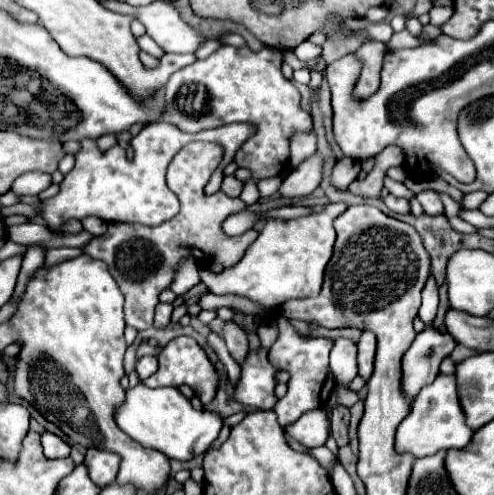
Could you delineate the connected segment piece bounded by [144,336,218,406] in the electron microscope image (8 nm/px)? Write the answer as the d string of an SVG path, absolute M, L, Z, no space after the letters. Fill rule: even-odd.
M178 336L174 340L170 340L162 352L158 354L158 372L152 374L144 384L148 384L150 388L156 388L156 386L190 386L194 390L194 394L200 398L200 402L206 406L214 394L216 394L216 388L218 388L218 372L216 368L212 366L212 362L208 360L206 352L198 346L198 342L190 336Z

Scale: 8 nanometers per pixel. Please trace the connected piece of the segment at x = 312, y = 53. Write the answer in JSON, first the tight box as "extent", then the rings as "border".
{"extent":[294,42,320,61],"border":[[[302,42],[302,44],[294,50],[294,54],[296,54],[301,61],[307,61],[310,60],[310,58],[316,58],[316,56],[320,54],[320,48],[314,46],[314,44],[310,44],[310,42]]]}

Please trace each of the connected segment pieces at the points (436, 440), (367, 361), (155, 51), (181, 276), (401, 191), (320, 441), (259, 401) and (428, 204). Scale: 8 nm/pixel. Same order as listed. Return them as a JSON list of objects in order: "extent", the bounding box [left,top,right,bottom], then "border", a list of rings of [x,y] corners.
[{"extent":[396,376,474,458],"border":[[[436,376],[436,380],[422,388],[414,400],[412,412],[408,418],[398,426],[396,432],[396,450],[398,452],[412,452],[414,458],[436,454],[438,450],[450,448],[464,448],[474,436],[474,430],[466,424],[464,410],[458,400],[456,392],[456,376]]]},{"extent":[358,330,376,380],"border":[[[364,330],[358,340],[358,368],[364,380],[368,380],[374,370],[374,356],[376,356],[376,336],[370,330]]]},{"extent":[138,36,164,58],"border":[[[150,36],[138,38],[138,44],[140,44],[140,48],[142,48],[144,52],[148,52],[148,54],[152,54],[152,56],[156,56],[156,58],[162,58],[162,56],[164,56],[164,50],[162,50]]]},{"extent":[169,256,200,296],"border":[[[188,256],[188,258],[184,258],[184,260],[180,262],[180,266],[178,266],[179,269],[169,287],[177,296],[184,295],[194,287],[194,284],[200,282],[200,278],[198,278],[198,268],[192,268],[192,262],[194,262],[192,256]]]},{"extent":[384,175,415,200],"border":[[[387,175],[384,177],[384,187],[387,188],[392,195],[398,198],[410,200],[415,196],[410,190],[408,190],[408,188],[406,188],[406,186],[404,186],[403,183],[395,182]]]},{"extent":[284,408,330,448],"border":[[[320,408],[316,412],[306,412],[304,416],[300,416],[296,424],[286,426],[284,430],[306,448],[316,448],[326,444],[330,436],[330,420],[326,410]]]},{"extent":[234,347,280,410],"border":[[[261,347],[258,351],[248,350],[246,360],[240,366],[240,380],[234,388],[234,400],[240,402],[246,408],[262,408],[262,410],[272,410],[274,404],[278,402],[274,388],[276,388],[276,374],[280,372],[274,364],[270,364],[268,359],[269,350]]]},{"extent":[418,190,442,216],"border":[[[428,190],[428,192],[418,194],[418,200],[420,200],[420,204],[422,204],[422,210],[424,210],[428,216],[438,216],[438,214],[442,214],[442,200],[440,200],[440,194],[436,194],[434,190]]]}]

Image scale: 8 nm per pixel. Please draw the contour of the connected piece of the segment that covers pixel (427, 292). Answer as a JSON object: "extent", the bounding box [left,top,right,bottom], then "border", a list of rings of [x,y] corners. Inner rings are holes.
{"extent":[420,276,438,326],"border":[[[428,276],[428,282],[424,284],[422,290],[422,306],[420,306],[420,318],[426,326],[432,324],[434,316],[436,316],[436,308],[438,308],[438,284],[434,280],[434,276]]]}

